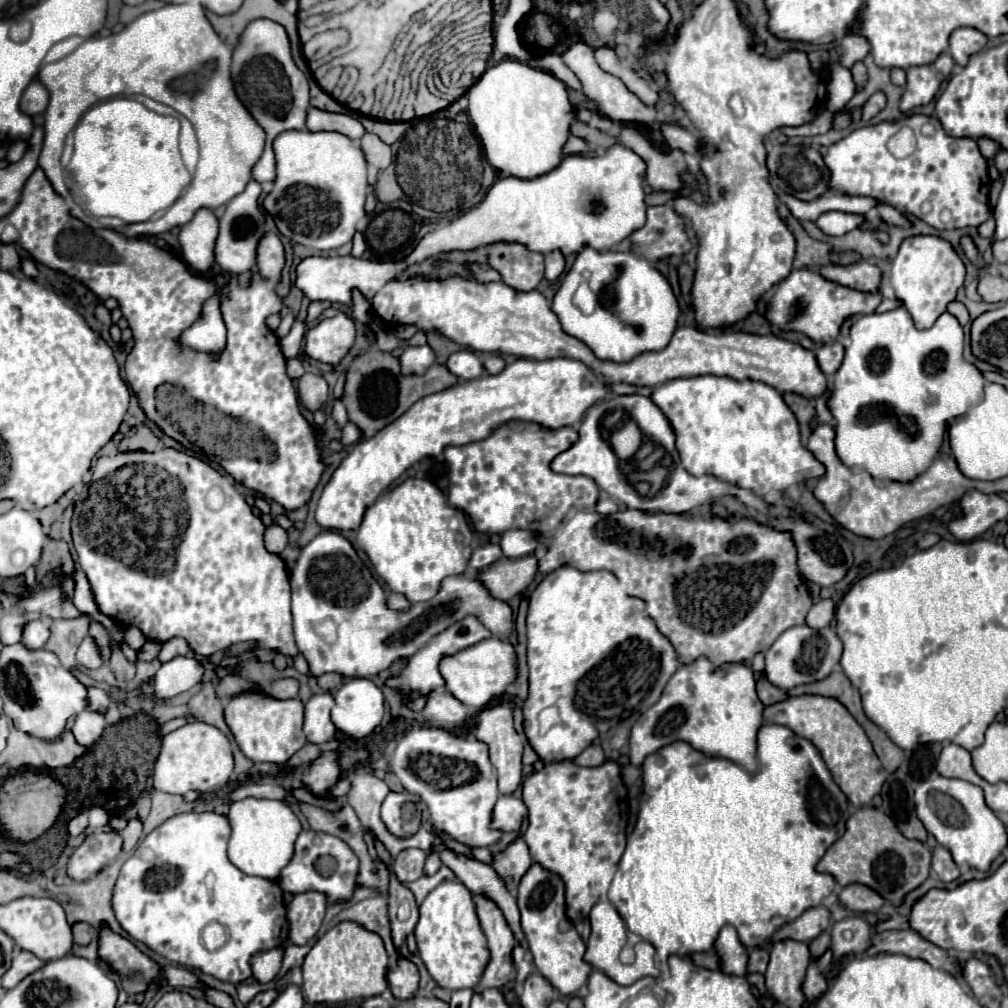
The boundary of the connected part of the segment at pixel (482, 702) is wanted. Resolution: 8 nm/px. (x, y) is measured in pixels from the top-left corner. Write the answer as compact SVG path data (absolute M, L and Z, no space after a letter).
M489 637L471 647L465 647L463 651L457 651L455 655L449 655L447 659L441 659L439 673L445 679L445 689L451 695L455 695L455 699L475 709L483 709L493 697L505 693L507 685L515 681L517 675L515 649L511 643L499 637Z

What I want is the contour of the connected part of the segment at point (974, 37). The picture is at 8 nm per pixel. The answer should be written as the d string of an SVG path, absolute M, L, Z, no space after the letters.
M961 27L951 33L949 53L955 59L955 63L963 67L963 63L967 63L967 59L975 55L975 51L981 51L985 45L987 45L987 35L971 27Z

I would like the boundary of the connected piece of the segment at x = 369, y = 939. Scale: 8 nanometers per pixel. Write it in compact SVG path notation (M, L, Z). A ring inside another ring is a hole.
M341 921L325 935L307 953L303 965L303 991L309 1003L343 1003L359 997L381 995L387 989L387 953L383 941L375 931L359 927L355 921Z

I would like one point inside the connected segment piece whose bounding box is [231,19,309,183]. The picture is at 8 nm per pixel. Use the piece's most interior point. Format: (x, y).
(273, 88)

